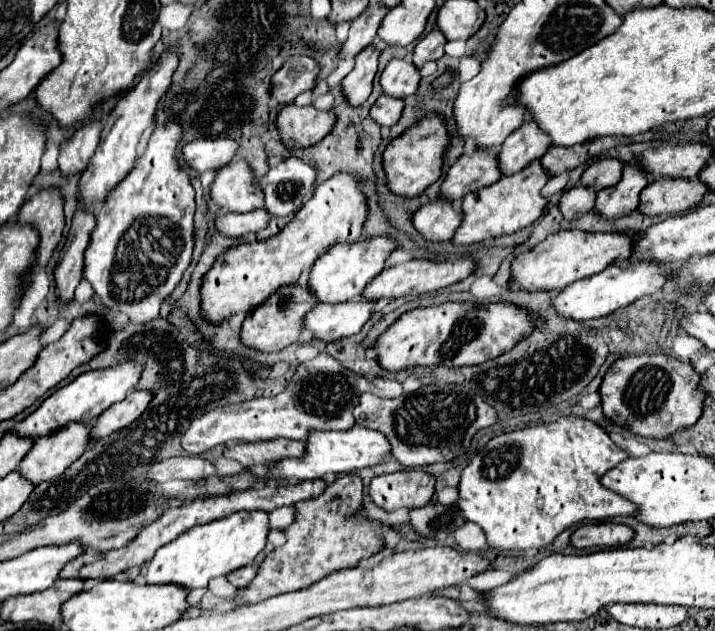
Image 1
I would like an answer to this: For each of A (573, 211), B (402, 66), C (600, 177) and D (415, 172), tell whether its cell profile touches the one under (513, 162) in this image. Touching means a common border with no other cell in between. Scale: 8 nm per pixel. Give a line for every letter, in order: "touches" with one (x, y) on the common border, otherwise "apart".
A: apart
B: apart
C: apart
D: apart

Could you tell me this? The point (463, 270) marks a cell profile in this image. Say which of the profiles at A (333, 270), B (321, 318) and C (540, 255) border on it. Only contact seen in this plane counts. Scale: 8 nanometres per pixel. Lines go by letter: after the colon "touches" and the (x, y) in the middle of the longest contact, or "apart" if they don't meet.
A: touches (369, 282)
B: touches (368, 300)
C: apart

